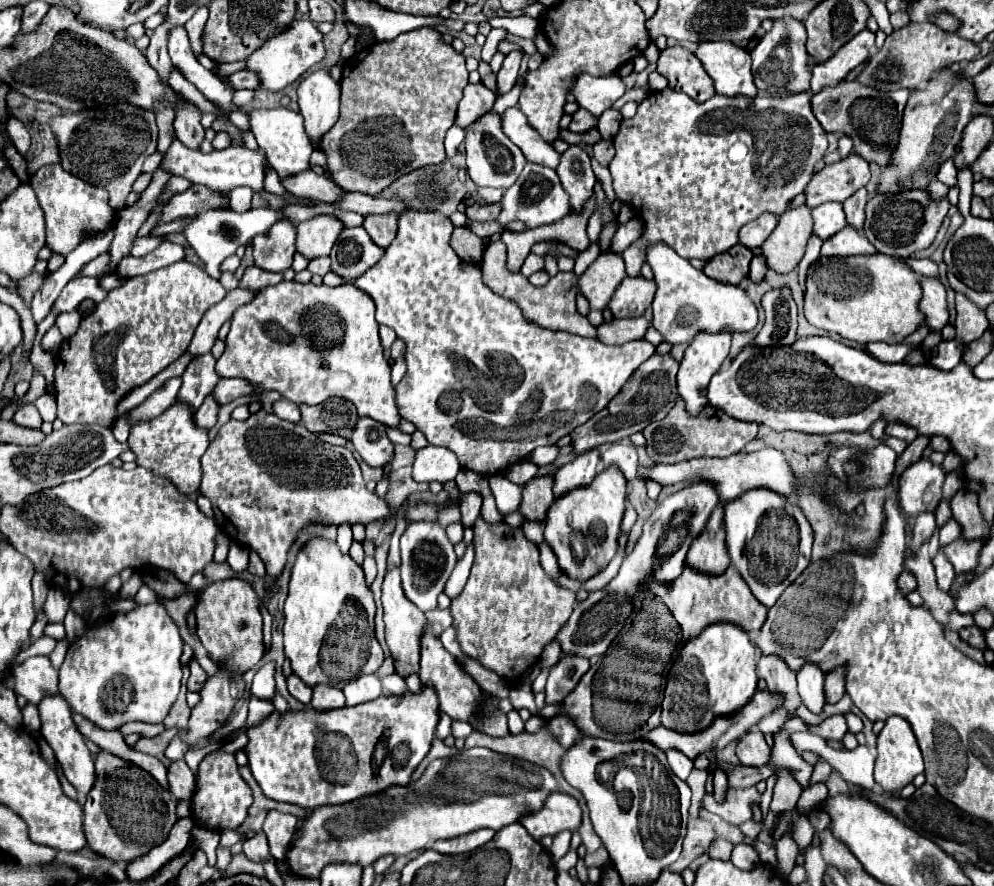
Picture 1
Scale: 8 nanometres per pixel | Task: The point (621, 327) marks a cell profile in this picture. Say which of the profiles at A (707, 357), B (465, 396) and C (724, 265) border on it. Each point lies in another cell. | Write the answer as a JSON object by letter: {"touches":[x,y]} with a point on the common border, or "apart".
{"A":"apart","B":{"touches":[618,344]},"C":"apart"}

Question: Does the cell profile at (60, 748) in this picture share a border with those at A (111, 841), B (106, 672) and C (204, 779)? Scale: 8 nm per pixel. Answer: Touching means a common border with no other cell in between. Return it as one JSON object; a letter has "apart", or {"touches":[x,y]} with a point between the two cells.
{"A":{"touches":[94,776]},"B":{"touches":[66,701]},"C":"apart"}

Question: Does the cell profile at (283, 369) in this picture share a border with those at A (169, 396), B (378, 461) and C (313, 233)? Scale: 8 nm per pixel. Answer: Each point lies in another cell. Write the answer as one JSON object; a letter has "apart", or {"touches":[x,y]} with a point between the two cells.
{"A":"apart","B":{"touches":[374,419]},"C":"apart"}

